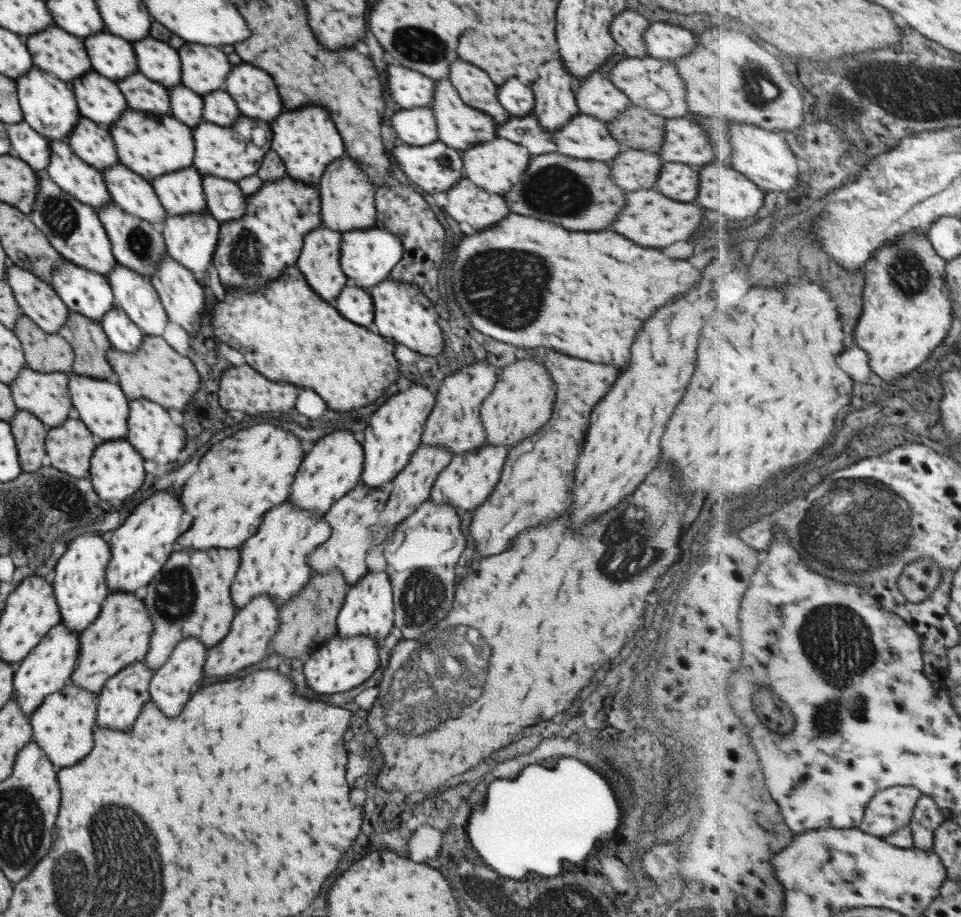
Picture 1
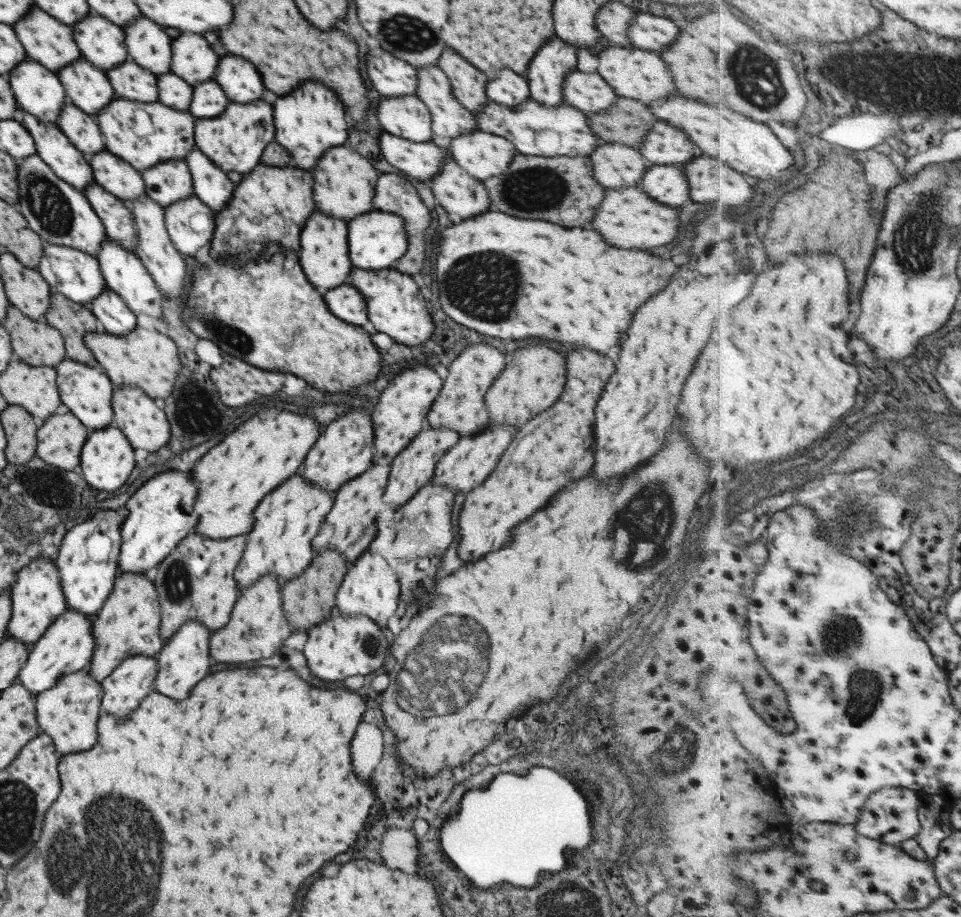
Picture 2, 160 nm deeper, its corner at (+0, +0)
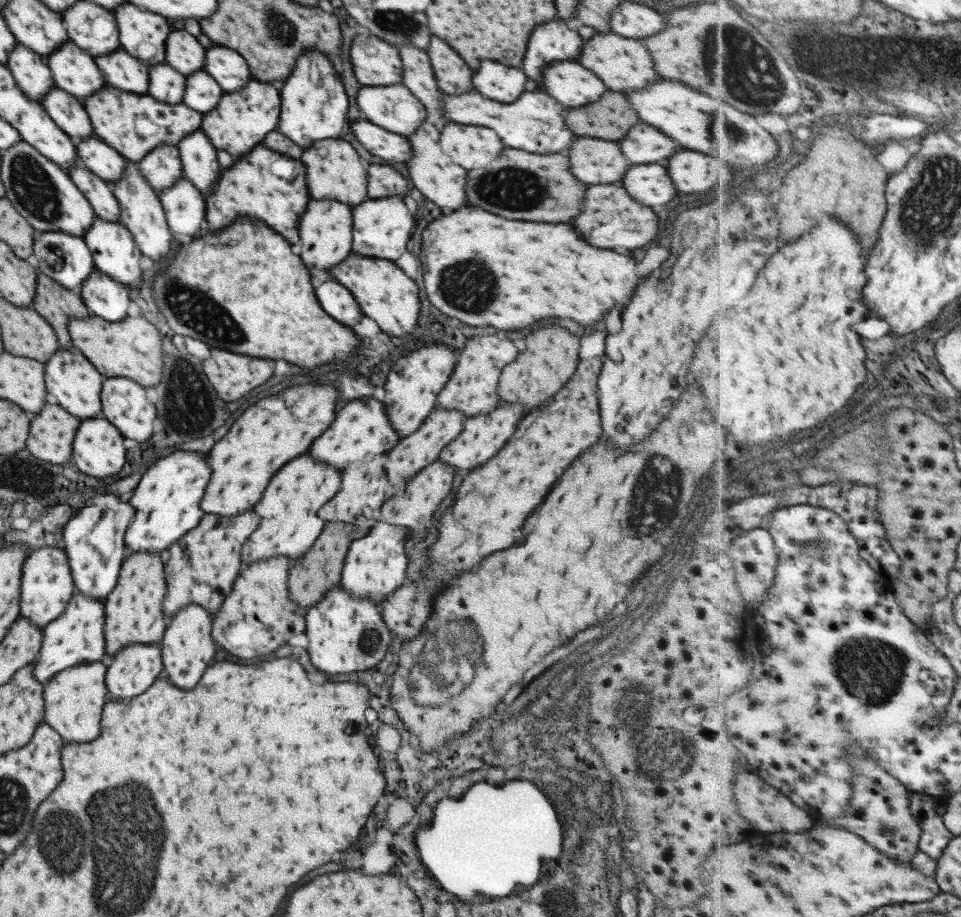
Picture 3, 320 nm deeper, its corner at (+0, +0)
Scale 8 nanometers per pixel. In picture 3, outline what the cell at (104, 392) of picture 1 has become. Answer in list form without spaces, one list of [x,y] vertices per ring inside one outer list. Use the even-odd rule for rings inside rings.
[[[75,348],[57,349],[44,363],[44,385],[49,399],[80,420],[99,417],[103,376]]]

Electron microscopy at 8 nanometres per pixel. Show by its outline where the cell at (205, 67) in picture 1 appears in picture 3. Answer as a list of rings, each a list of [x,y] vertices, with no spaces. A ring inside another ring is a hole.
[[[185,29],[169,31],[165,42],[164,62],[179,74],[203,70],[205,49]]]

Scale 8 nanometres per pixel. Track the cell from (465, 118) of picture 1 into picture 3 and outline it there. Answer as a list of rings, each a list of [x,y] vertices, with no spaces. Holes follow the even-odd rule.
[[[403,45],[398,48],[398,55],[402,64],[400,83],[422,104],[426,112],[425,120],[439,131],[449,120],[442,117],[441,92],[435,84],[425,50],[419,50],[413,45]]]

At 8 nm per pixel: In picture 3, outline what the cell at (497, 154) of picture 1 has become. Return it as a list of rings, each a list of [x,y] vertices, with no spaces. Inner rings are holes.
[[[447,122],[439,131],[441,150],[466,171],[491,164],[503,150],[495,132],[483,126]]]

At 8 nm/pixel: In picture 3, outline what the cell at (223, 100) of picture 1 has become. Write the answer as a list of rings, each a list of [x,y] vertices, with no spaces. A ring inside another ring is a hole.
[[[204,70],[184,75],[182,103],[195,112],[205,114],[215,109],[223,93],[222,88]]]

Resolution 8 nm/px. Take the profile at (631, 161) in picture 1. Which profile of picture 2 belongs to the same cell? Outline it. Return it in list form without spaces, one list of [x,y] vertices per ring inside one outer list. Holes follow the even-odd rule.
[[[603,144],[589,154],[593,178],[605,188],[635,186],[647,162],[637,150],[623,144]]]

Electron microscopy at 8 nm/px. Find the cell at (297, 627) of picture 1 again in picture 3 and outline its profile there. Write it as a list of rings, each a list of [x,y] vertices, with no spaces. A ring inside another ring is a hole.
[[[325,522],[320,535],[315,538],[310,548],[301,557],[291,561],[286,582],[287,592],[297,606],[309,608],[339,584],[342,564],[352,541],[351,533],[352,526],[345,522]]]

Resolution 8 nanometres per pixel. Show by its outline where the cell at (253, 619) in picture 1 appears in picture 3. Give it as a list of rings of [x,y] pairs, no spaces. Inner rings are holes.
[[[271,557],[252,562],[240,570],[233,581],[231,592],[211,621],[211,638],[223,650],[237,658],[255,658],[259,654],[269,654],[297,634],[304,632],[305,608],[297,606],[287,592],[288,570],[291,561],[287,557]]]

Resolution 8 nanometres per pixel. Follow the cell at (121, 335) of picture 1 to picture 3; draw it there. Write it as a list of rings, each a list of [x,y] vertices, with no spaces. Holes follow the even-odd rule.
[[[91,269],[77,293],[89,314],[107,322],[119,322],[125,318],[129,302],[127,288],[97,269]]]

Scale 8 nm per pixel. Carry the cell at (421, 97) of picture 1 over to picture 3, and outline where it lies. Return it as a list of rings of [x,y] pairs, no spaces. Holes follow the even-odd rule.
[[[355,34],[349,44],[349,60],[357,82],[363,86],[391,86],[401,82],[398,48],[373,34]]]

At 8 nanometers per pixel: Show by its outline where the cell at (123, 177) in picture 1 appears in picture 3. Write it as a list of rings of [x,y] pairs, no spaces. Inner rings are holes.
[[[88,136],[76,141],[74,147],[81,165],[109,186],[122,177],[127,160],[97,137]]]

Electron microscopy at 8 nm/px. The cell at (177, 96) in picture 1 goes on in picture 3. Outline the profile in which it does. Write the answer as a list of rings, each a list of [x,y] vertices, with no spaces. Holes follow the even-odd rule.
[[[157,63],[148,67],[146,94],[161,103],[171,105],[181,103],[184,91],[184,75],[167,63]]]

